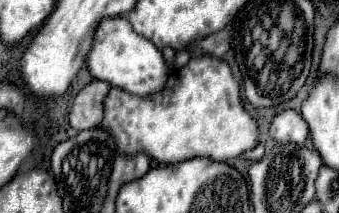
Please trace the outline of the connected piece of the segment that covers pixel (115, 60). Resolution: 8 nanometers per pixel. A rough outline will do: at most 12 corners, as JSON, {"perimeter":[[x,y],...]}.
{"perimeter":[[128,18],[98,24],[86,66],[136,96],[160,92],[162,52]]}

